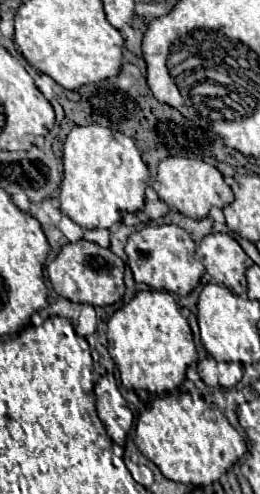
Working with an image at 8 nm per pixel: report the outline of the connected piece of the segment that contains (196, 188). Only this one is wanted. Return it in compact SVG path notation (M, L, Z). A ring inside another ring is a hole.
M168 156L158 164L158 176L152 184L156 194L160 196L162 202L166 202L172 210L192 218L192 220L202 220L208 216L212 206L224 208L234 200L234 194L230 186L224 182L222 174L212 166L206 164L204 160L194 160L194 158L180 158L180 156Z

